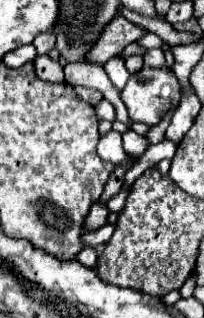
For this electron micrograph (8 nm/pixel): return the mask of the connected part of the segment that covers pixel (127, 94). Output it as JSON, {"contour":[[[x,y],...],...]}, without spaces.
{"contour":[[[142,67],[136,75],[130,75],[120,95],[130,119],[152,127],[172,103],[180,101],[180,83],[174,73]]]}

